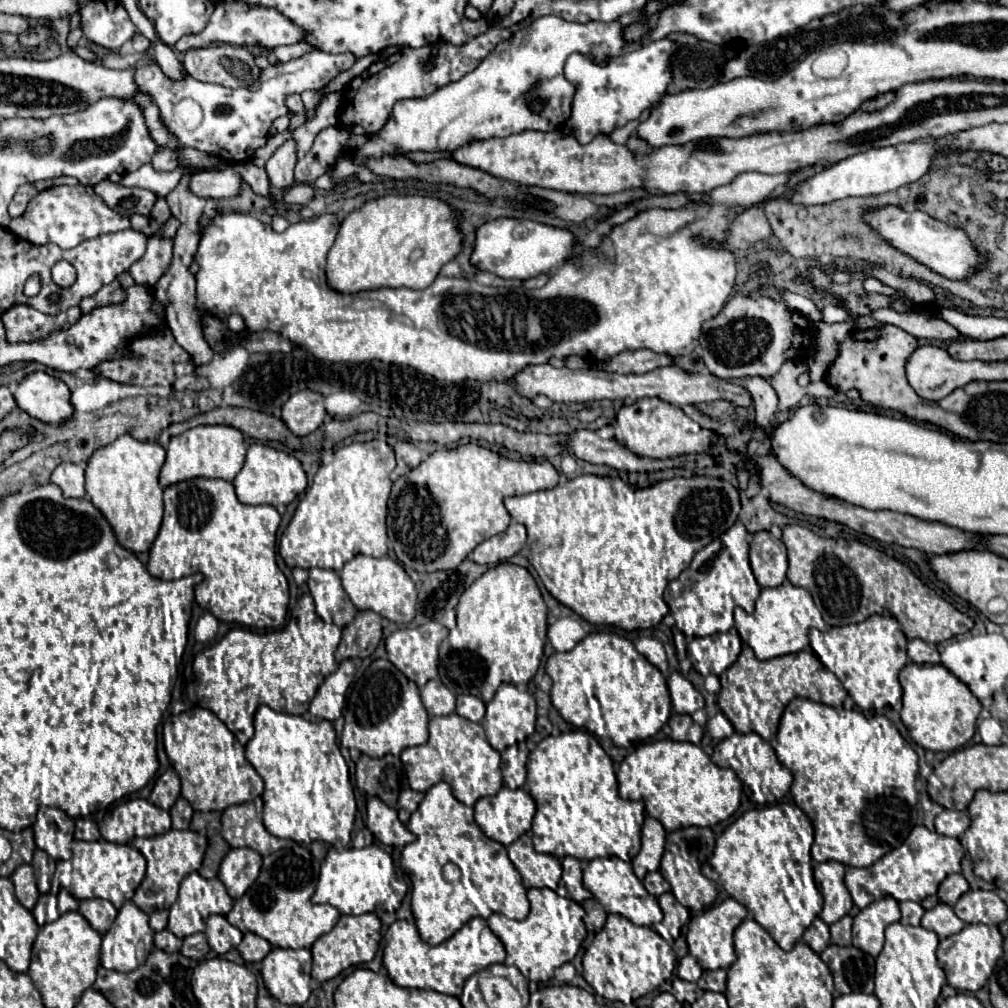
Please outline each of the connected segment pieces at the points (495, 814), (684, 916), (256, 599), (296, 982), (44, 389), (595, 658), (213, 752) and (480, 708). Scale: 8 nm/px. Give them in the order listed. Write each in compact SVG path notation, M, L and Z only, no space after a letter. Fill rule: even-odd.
M503 786L493 798L485 796L475 804L475 822L481 832L503 846L525 834L531 828L533 816L535 802L523 788L509 790Z
M665 892L658 898L659 906L663 910L663 920L652 926L670 945L680 936L683 926L689 922L689 910L683 908L671 892Z
M193 478L177 482L165 488L163 492L165 514L161 530L149 550L147 570L155 578L173 580L201 572L203 584L195 588L197 604L209 610L215 618L223 622L237 622L249 628L281 628L287 616L289 586L285 574L279 570L275 560L277 550L277 528L281 522L279 512L271 504L247 506L241 504L235 496L235 488L227 480L219 478Z
M273 948L261 968L269 994L281 1004L303 1006L311 994L312 962L310 949Z
M29 372L13 394L19 408L41 422L57 426L73 414L67 384L47 372Z
M609 632L587 634L571 652L552 654L545 670L553 680L551 702L559 714L597 738L611 738L615 746L635 748L655 736L669 720L671 698L665 676L623 636ZM581 660L591 660L591 672L579 672L585 670ZM563 662L569 662L571 670L565 670ZM567 688L571 688L571 696L567 696Z
M195 708L167 718L163 724L167 756L181 778L181 796L201 812L223 812L227 806L251 802L263 794L263 780L245 758L233 732L207 708Z
M461 694L461 696L457 696L457 710L455 712L471 722L481 722L481 718L485 716L485 702L479 700L477 696Z

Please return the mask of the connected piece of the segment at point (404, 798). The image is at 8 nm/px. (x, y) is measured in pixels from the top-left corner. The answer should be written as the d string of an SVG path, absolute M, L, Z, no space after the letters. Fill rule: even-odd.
M411 788L403 790L401 796L399 796L399 804L396 805L399 820L406 823L411 814L415 812L415 808L419 806L421 800L423 800L423 794L421 794L421 792L415 792L415 790L411 790Z

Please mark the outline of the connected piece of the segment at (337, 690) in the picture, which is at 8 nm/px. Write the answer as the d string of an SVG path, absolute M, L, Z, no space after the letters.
M343 660L337 668L337 672L333 672L331 676L327 676L323 680L323 684L317 688L317 694L315 698L311 700L311 706L309 706L309 712L307 712L307 718L313 722L313 706L317 708L315 712L315 722L317 722L317 716L319 718L333 718L337 720L341 716L341 708L343 708L343 698L345 698L345 692L353 680L353 674L355 674L355 664L353 660Z

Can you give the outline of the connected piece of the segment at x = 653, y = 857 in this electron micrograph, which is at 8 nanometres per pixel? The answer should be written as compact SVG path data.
M645 818L643 822L643 846L641 852L637 854L637 858L633 860L633 868L635 868L635 876L639 876L641 880L645 878L645 874L659 870L659 862L661 862L661 854L665 848L665 828L661 826L659 820L655 818Z

